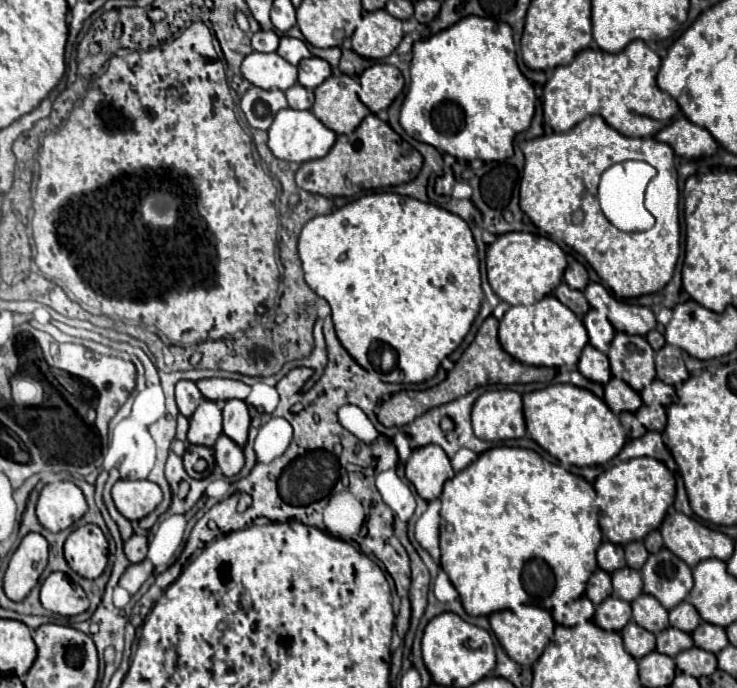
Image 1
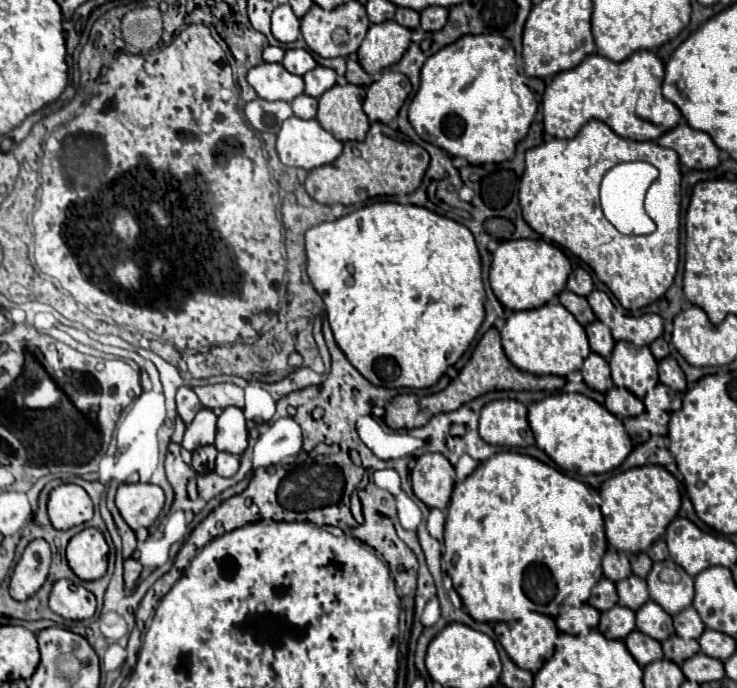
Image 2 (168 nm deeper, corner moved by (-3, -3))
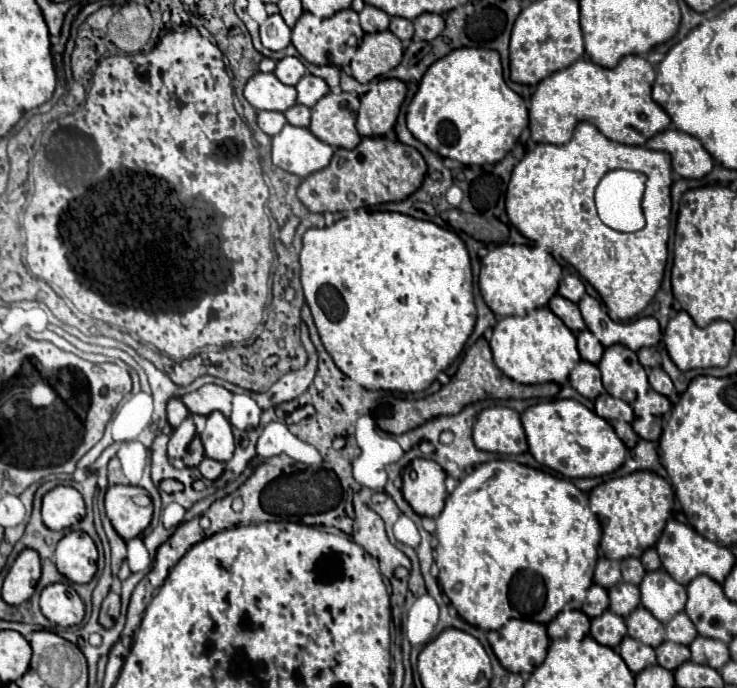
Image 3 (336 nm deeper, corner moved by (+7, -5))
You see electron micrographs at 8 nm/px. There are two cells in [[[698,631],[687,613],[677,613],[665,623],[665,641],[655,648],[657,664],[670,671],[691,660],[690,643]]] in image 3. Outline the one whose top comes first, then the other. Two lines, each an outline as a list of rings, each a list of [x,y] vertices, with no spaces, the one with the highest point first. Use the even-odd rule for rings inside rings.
[[[685,612],[677,613],[668,623],[665,623],[665,640],[672,643],[690,646],[698,635],[695,625]]]
[[[663,641],[655,648],[657,664],[670,671],[676,670],[686,661],[691,660],[689,646],[672,643],[672,641]]]

